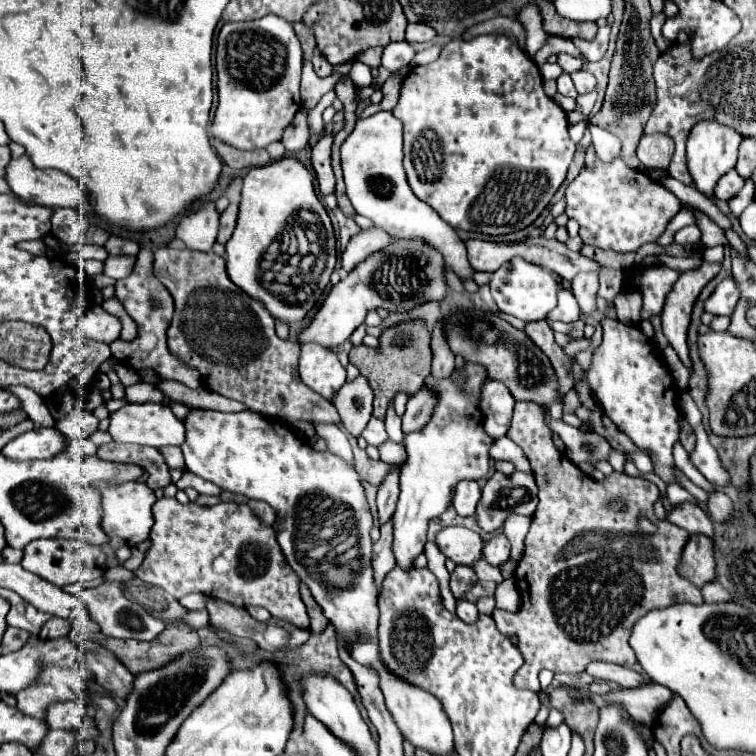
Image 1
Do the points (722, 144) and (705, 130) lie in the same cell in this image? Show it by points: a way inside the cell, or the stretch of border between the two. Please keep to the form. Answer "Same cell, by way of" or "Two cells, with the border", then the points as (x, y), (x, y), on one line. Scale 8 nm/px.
Same cell, by way of (712, 139)

